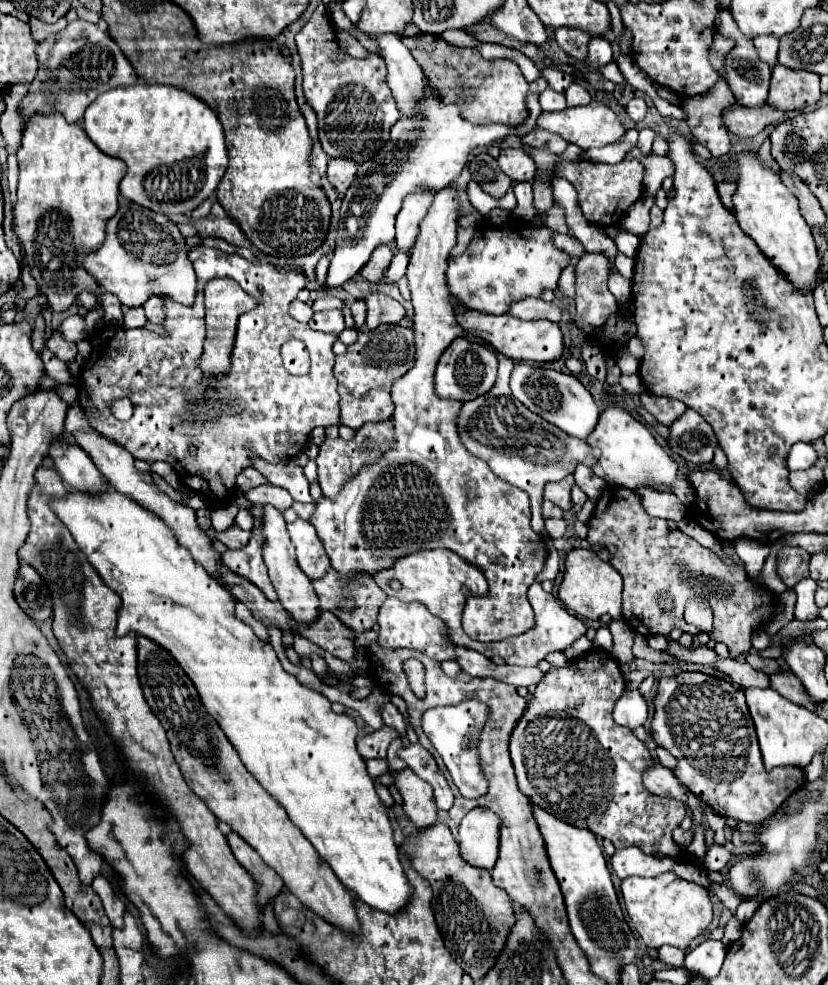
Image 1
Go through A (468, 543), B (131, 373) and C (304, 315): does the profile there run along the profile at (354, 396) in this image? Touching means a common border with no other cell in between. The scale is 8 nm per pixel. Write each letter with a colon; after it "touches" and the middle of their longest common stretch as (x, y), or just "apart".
A: touches (406, 371)
B: touches (337, 389)
C: apart

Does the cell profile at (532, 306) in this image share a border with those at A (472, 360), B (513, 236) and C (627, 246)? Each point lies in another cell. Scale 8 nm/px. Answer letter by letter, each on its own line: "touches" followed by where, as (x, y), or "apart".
A: apart
B: touches (520, 300)
C: apart

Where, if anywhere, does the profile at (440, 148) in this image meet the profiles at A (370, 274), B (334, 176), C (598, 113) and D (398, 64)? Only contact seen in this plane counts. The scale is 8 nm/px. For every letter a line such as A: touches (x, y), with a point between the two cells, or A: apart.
A: touches (373, 253)
B: touches (353, 182)
C: touches (538, 118)
D: touches (415, 104)

